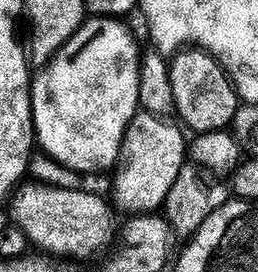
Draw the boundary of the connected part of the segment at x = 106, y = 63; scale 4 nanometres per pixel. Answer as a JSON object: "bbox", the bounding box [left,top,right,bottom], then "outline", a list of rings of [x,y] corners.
{"bbox":[31,17,139,176],"outline":[[[90,17],[31,82],[36,141],[44,153],[78,176],[116,167],[127,128],[139,113],[139,49],[125,25],[115,18]]]}

